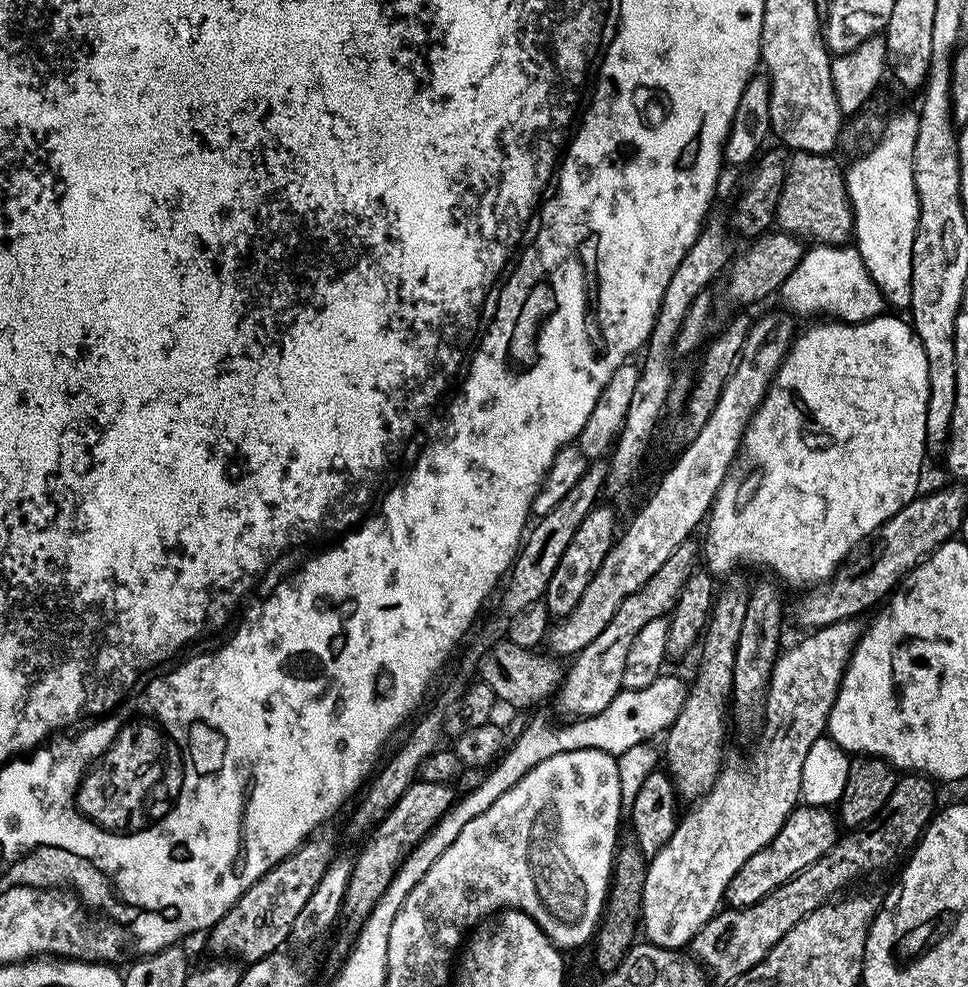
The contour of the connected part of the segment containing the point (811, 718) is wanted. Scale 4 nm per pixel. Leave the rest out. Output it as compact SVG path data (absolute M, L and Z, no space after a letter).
M860 618L851 620L843 620L842 622L834 622L825 628L817 628L809 631L805 640L797 642L793 648L785 647L780 655L776 657L776 665L772 671L772 677L768 683L768 697L764 703L764 722L762 731L759 733L760 741L756 744L756 749L752 752L752 757L749 758L748 764L736 764L733 768L725 767L721 771L720 777L714 782L714 786L699 800L691 805L692 808L688 813L679 817L674 834L670 838L670 842L666 842L666 846L662 846L662 850L657 856L651 857L648 861L648 869L646 870L646 886L642 894L642 932L646 935L647 943L657 944L660 948L671 948L673 950L684 950L691 945L692 940L698 934L698 930L702 930L706 926L706 922L711 920L716 915L721 907L722 901L725 899L727 884L736 875L739 868L746 862L752 854L762 851L764 847L782 830L783 824L791 815L794 808L797 807L798 801L801 799L800 783L802 782L803 762L806 759L806 754L810 751L810 746L819 736L825 735L828 726L828 715L836 701L836 695L840 689L840 683L844 677L846 666L852 657L852 651L856 649L857 642L860 641L860 635L864 633L866 627L865 621Z

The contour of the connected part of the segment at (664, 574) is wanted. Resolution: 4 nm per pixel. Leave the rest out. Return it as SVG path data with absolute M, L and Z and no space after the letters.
M689 542L678 546L678 550L674 550L674 554L666 558L666 562L662 562L658 574L654 574L654 578L650 578L646 586L630 594L630 598L626 598L626 602L622 602L622 606L614 610L614 618L610 618L606 630L602 630L602 634L598 634L598 638L594 638L590 646L576 653L571 661L572 668L570 664L560 691L554 697L554 705L564 715L561 717L593 716L606 710L606 706L614 702L616 695L624 688L622 670L626 670L626 654L630 654L630 642L634 642L638 630L642 630L646 622L654 622L654 618L662 618L671 613L682 586L686 586L686 578L697 571L698 548L694 544Z

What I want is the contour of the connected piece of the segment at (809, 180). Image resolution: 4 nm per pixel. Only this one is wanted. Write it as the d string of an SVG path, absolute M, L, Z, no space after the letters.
M793 151L789 155L774 217L779 231L790 232L813 245L847 245L853 239L854 221L846 172L834 157L822 152Z

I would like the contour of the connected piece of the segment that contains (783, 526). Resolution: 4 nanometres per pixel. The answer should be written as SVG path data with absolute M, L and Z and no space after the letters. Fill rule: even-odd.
M883 314L873 318L873 320L862 321L860 324L850 324L843 322L830 322L834 324L812 324L804 333L797 335L793 339L789 349L788 355L784 357L784 361L780 364L780 368L776 371L776 377L772 379L772 385L768 388L768 392L764 395L764 401L756 407L756 412L752 415L751 420L748 421L748 428L744 431L744 438L740 445L738 453L738 466L733 467L729 471L728 476L722 482L722 486L718 490L718 494L714 498L712 507L706 517L706 529L708 533L704 536L704 548L702 544L702 560L706 563L707 571L711 572L713 577L728 578L733 575L743 564L757 564L760 568L769 568L771 575L775 577L781 585L787 586L789 584L792 588L800 588L799 590L807 590L815 585L823 584L828 580L840 563L846 559L851 552L853 552L861 540L867 540L872 533L877 532L880 527L886 523L891 516L898 514L898 510L902 510L909 502L916 499L918 489L916 487L920 484L920 467L924 464L924 456L926 457L926 406L928 405L928 363L926 362L926 350L922 350L922 342L918 338L915 328L907 319L899 320L896 316L890 314ZM756 472L756 489L752 492L752 475Z

